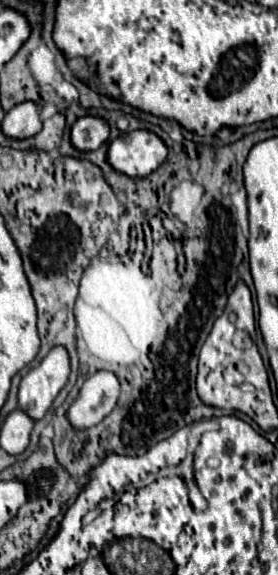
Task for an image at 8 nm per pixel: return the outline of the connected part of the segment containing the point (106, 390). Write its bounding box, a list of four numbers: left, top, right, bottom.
[67,370,117,430]

